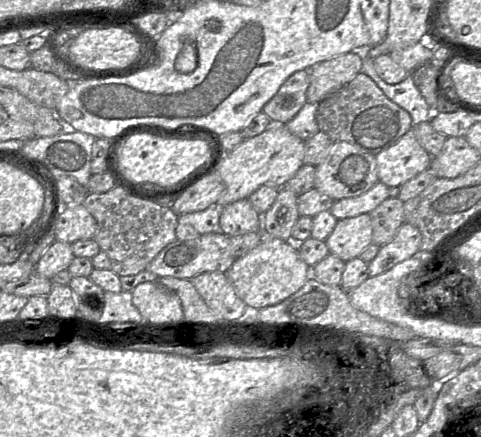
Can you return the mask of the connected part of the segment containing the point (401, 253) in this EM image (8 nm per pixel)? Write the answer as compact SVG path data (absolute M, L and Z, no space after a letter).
M404 222L394 238L382 245L376 257L368 263L369 276L382 274L415 255L421 248L421 240L422 235L419 229Z

